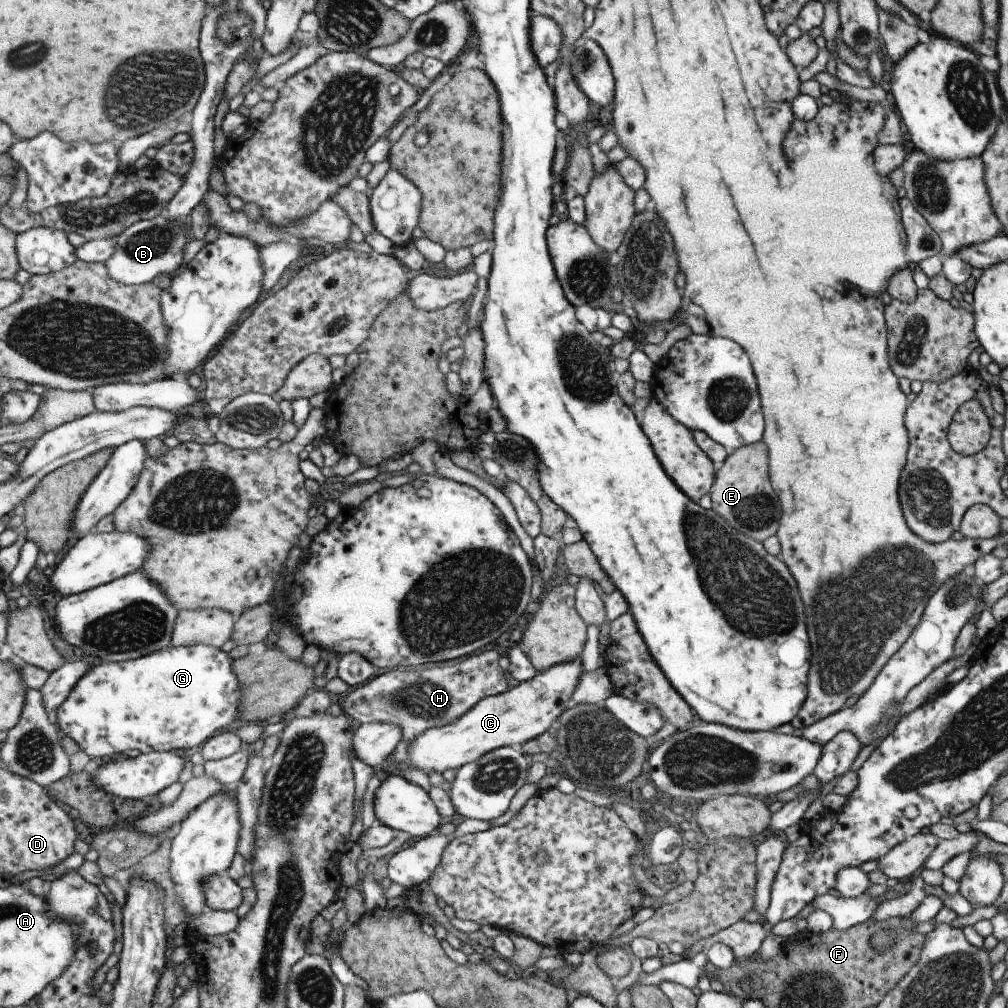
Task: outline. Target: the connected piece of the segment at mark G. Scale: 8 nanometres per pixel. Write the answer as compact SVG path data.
M195 645L194 647L173 647L167 648L137 657L136 659L129 659L119 662L93 662L93 666L80 676L80 679L71 687L67 698L56 709L57 717L55 724L61 735L71 738L75 744L80 748L81 752L88 755L90 759L99 760L103 755L109 759L116 757L125 752L125 750L139 750L140 753L148 753L149 751L174 751L183 752L191 746L201 744L203 740L207 740L211 735L215 734L219 728L227 726L230 722L238 719L238 700L242 697L241 691L238 690L238 682L235 678L235 671L230 669L232 661L229 659L227 653L220 652L218 648L209 645Z

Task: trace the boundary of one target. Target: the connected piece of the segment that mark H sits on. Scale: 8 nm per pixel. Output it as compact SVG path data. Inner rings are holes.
M493 649L433 668L379 671L368 681L352 686L342 695L338 704L342 714L355 726L370 722L398 726L400 742L397 747L402 749L403 745L407 747L423 731L451 724L482 698L505 692L508 687L503 671L497 665L498 657L499 654Z

